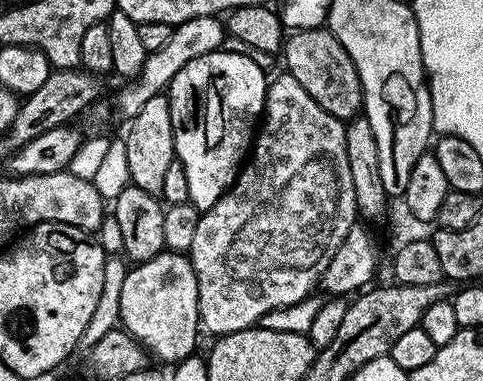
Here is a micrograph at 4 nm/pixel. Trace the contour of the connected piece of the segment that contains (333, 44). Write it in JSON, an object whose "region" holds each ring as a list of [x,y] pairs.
{"region":[[[328,28],[315,30],[299,30],[286,37],[283,47],[284,69],[303,88],[307,88],[307,96],[319,104],[331,116],[342,120],[352,120],[362,113],[362,91],[359,72],[348,55],[347,48],[336,39]]]}

